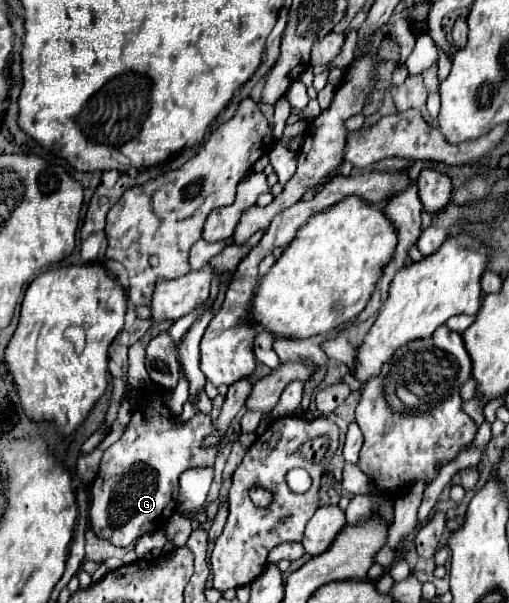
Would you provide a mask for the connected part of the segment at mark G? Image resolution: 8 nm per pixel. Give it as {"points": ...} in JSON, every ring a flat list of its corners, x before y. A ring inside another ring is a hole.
{"points":[[146,405,144,409,136,409,132,413,130,425,122,433,122,437,112,443,102,457,100,471,92,483,92,503,90,503,90,527,96,537,108,539,116,547,130,547,136,537,158,531,164,521,168,521,176,509,178,497,178,479,186,469,206,467,214,463,216,447,202,449,202,439,212,431,210,415,196,413,188,423,176,425,174,415,166,405]]}

